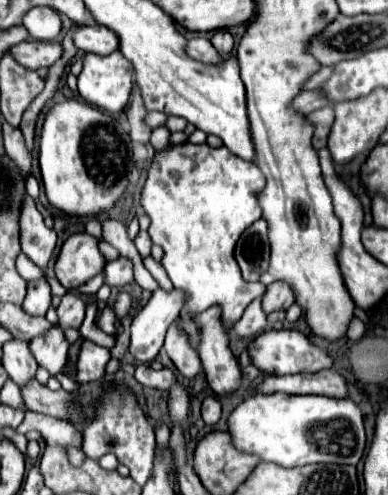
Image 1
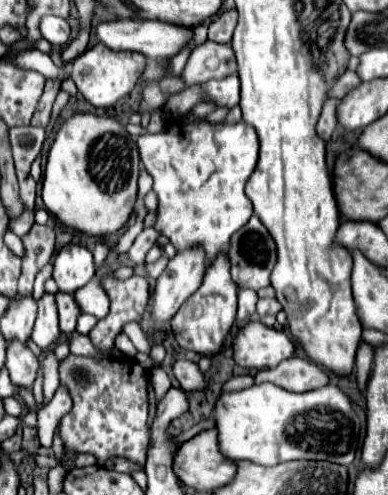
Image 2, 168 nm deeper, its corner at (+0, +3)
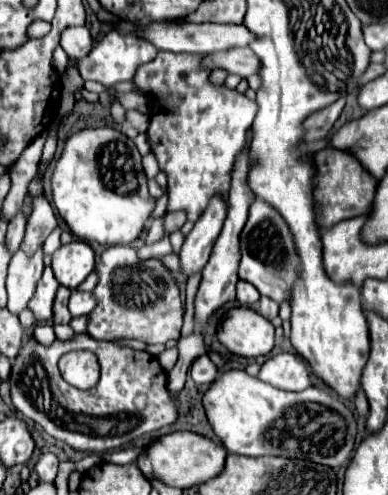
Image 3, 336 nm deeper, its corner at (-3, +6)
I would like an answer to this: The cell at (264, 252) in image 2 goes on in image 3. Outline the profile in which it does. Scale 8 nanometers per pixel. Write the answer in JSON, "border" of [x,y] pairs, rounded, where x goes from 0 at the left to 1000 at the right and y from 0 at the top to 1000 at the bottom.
{"border":[[[668,402],[652,406],[637,451],[621,467],[616,564],[642,568],[673,596],[698,600],[714,612],[745,604],[750,568],[760,568],[760,499],[750,487],[750,471],[719,430],[709,430],[709,422]]]}

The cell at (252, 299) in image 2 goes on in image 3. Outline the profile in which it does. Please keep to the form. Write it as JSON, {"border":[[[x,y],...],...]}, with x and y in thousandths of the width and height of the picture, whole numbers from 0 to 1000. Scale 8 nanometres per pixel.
{"border":[[[631,568],[611,572],[611,608],[626,620],[657,620],[657,612],[668,608],[668,588],[652,576],[637,576]]]}

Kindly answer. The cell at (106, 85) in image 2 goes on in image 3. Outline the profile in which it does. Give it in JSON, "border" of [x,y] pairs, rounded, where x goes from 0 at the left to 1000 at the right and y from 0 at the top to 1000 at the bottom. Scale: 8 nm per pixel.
{"border":[[[281,63],[235,103],[224,115],[198,123],[198,143],[214,160],[240,160],[265,168],[271,176],[286,176],[312,164],[338,164],[338,156],[353,147],[353,139],[369,127],[394,123],[405,111],[405,99],[394,91],[379,91],[379,83],[358,83],[348,71],[307,71],[302,63]]]}

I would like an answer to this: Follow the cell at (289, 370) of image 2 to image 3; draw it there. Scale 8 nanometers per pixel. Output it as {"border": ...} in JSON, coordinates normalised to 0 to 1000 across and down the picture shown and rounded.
{"border":[[[719,713],[693,721],[668,749],[668,766],[729,790],[781,790],[807,778],[791,733],[755,713]]]}

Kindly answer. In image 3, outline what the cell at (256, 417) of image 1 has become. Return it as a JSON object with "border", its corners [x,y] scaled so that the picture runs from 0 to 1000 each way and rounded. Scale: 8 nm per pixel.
{"border":[[[585,749],[564,766],[554,766],[539,790],[523,802],[523,822],[534,846],[580,899],[590,915],[668,923],[668,919],[704,919],[704,923],[781,923],[796,931],[817,931],[827,939],[874,947],[879,939],[899,935],[910,907],[915,907],[915,879],[920,879],[920,851],[905,826],[869,802],[858,802],[843,786],[796,782],[771,794],[745,794],[714,786],[693,774],[678,774],[662,762],[642,762],[631,749]]]}

